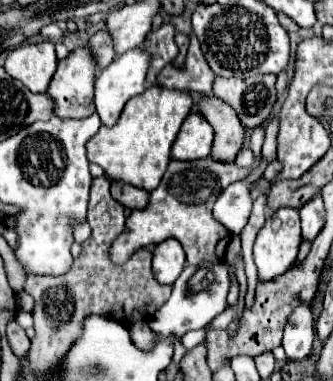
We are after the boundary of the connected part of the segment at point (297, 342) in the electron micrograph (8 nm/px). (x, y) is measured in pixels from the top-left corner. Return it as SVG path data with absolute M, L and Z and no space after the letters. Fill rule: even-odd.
M299 304L285 326L283 334L283 348L287 352L289 360L301 360L311 352L311 342L313 342L313 314L311 308L305 304Z

